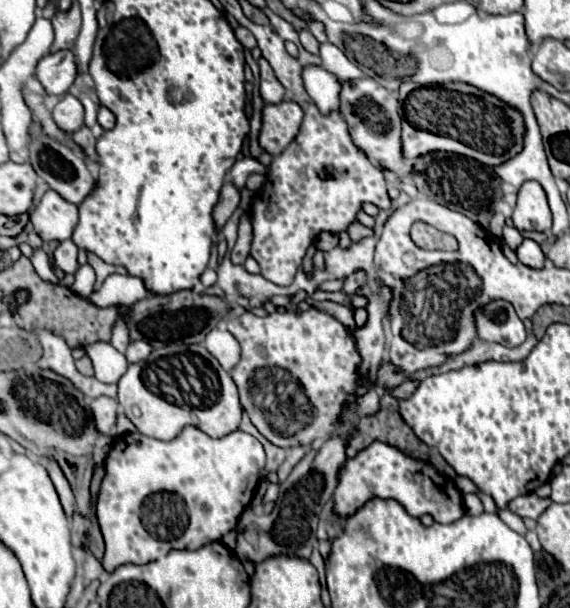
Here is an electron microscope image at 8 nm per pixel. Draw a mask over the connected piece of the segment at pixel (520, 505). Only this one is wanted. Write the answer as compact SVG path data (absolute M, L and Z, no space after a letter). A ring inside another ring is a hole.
M529 492L529 494L513 498L507 508L511 512L515 512L517 516L521 516L521 518L533 518L533 520L537 520L539 514L549 506L549 502L551 500L543 500L535 492Z

